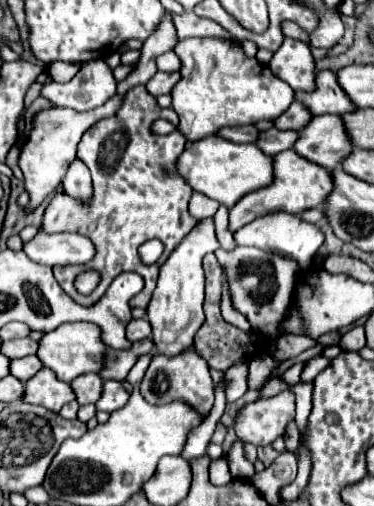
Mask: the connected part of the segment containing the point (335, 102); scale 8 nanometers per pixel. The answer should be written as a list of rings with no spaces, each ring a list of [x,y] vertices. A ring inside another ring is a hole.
[[[322,70],[316,76],[316,90],[306,94],[300,92],[298,100],[310,108],[314,116],[318,114],[346,114],[358,110],[352,100],[348,100],[346,92],[340,88],[336,80],[336,72]]]

